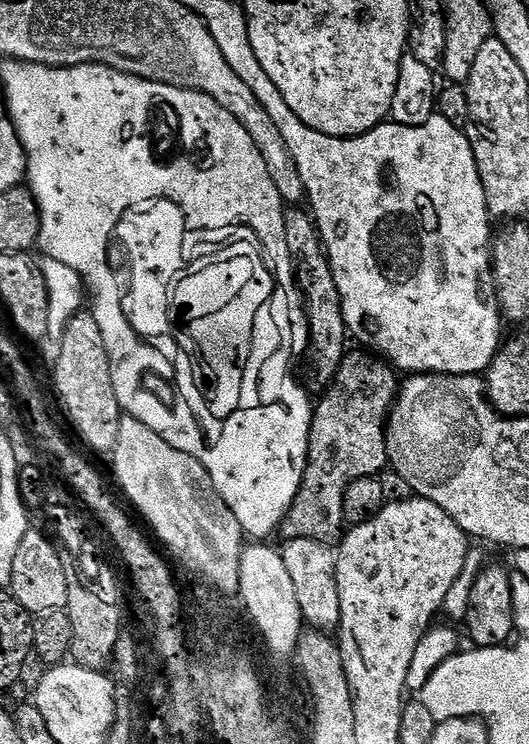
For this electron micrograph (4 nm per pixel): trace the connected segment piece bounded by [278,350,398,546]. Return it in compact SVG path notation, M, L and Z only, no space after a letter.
M352 350L345 355L338 374L332 379L332 387L315 401L312 422L308 425L308 465L304 467L304 477L298 494L278 529L279 535L284 535L285 541L306 538L319 544L339 545L346 531L344 499L350 482L358 482L358 478L367 476L379 477L389 467L386 430L388 415L392 413L392 405L398 395L397 373L379 355L368 350L356 351L360 352Z

